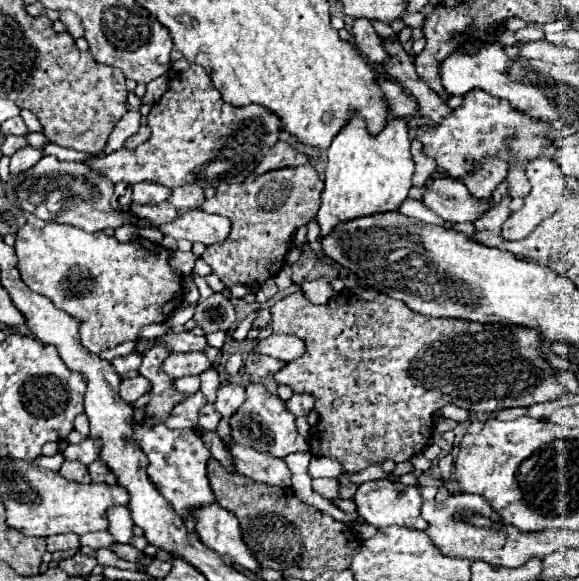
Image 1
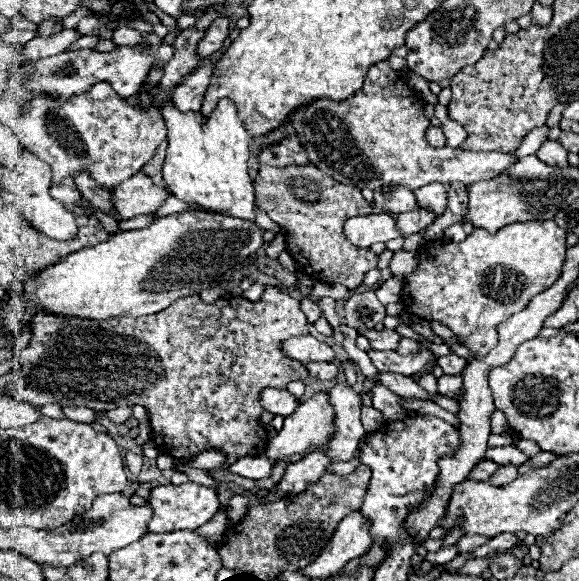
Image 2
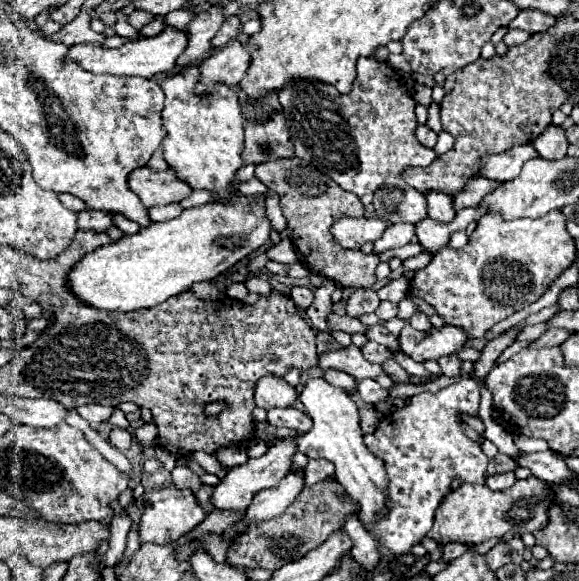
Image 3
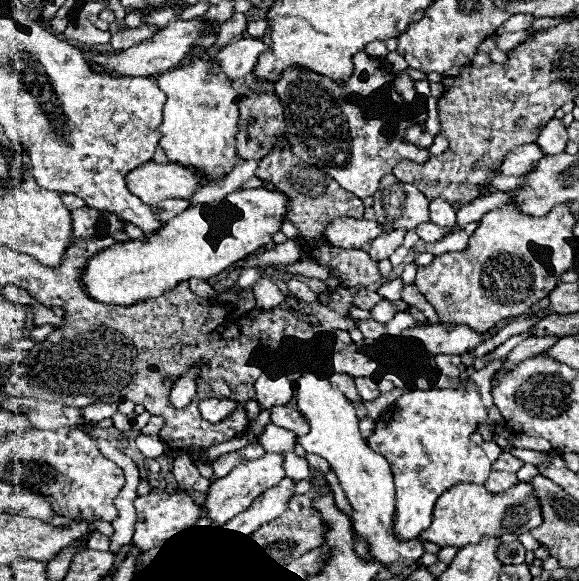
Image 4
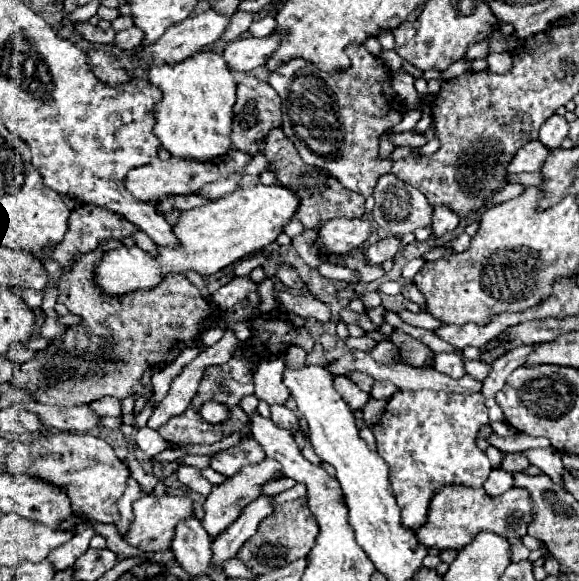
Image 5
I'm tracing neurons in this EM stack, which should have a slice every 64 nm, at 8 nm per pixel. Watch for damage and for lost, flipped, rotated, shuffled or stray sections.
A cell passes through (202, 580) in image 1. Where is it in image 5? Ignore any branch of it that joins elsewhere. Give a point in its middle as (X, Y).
(428, 438)

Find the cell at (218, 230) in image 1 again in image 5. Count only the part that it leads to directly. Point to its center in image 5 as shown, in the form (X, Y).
(338, 236)

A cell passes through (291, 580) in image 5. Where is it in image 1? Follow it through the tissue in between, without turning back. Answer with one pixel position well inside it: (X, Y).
(218, 529)

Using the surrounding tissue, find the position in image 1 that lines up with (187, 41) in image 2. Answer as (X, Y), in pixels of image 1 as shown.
(391, 41)

